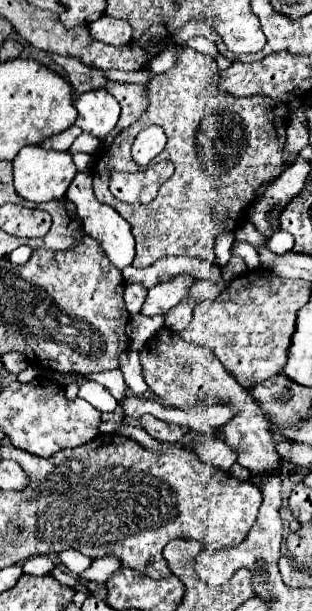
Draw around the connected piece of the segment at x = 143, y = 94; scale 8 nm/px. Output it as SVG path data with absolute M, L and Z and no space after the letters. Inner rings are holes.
M109 83L105 87L121 105L121 117L119 117L119 123L117 127L101 139L99 143L99 149L93 153L97 159L99 159L99 151L105 153L107 147L113 143L113 139L123 131L127 129L129 125L133 125L141 113L149 107L149 101L147 101L147 83Z

